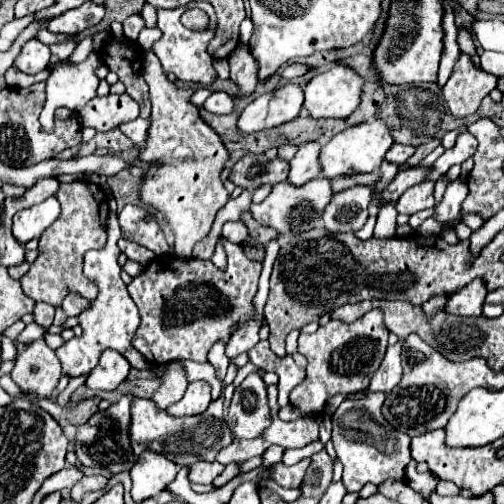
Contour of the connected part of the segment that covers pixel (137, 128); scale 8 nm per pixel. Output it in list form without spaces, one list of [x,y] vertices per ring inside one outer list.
[[[135,118],[133,122],[125,122],[119,126],[119,130],[123,134],[127,134],[135,144],[143,144],[145,138],[147,138],[147,128],[149,128],[149,122],[143,120],[143,118]]]

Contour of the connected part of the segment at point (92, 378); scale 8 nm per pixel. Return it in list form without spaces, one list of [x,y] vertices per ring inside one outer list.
[[[105,350],[101,354],[101,360],[97,368],[91,370],[91,374],[85,380],[85,386],[89,390],[115,390],[127,376],[129,376],[131,364],[123,354],[117,350]]]

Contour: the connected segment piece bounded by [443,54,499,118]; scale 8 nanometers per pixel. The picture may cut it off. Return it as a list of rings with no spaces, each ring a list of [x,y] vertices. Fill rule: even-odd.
[[[461,54],[451,78],[443,86],[443,98],[455,118],[465,118],[477,112],[481,100],[497,86],[497,76],[475,66],[469,54]]]

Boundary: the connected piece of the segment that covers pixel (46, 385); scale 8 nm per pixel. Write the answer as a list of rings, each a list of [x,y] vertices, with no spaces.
[[[43,338],[32,342],[23,354],[19,354],[11,378],[21,390],[39,398],[51,398],[61,378],[61,364],[57,364],[55,350],[51,350]]]

